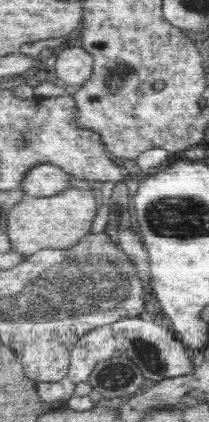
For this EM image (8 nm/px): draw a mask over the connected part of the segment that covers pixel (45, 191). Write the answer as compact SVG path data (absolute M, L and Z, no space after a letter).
M43 163L32 167L24 175L24 179L18 187L24 191L26 196L51 197L70 188L70 181L73 178L71 173L65 172L58 165Z

